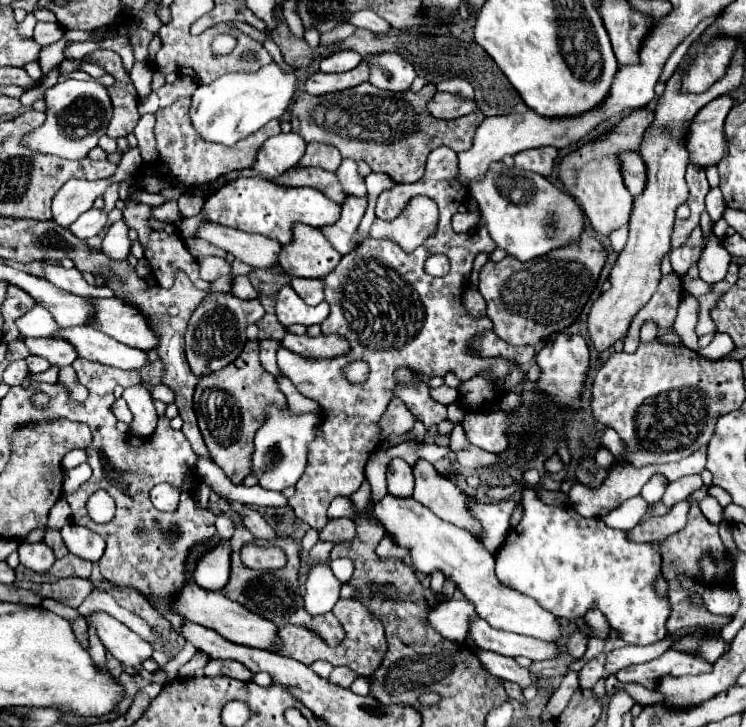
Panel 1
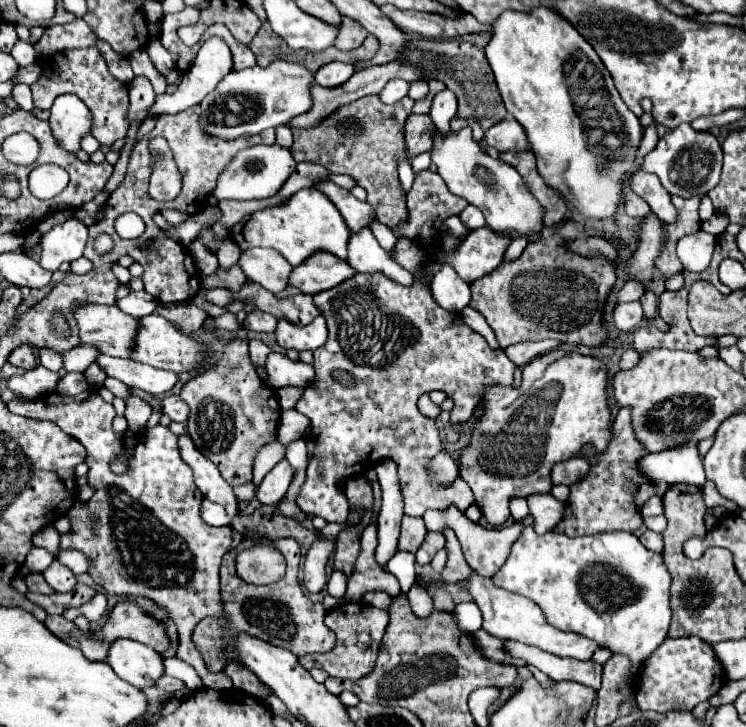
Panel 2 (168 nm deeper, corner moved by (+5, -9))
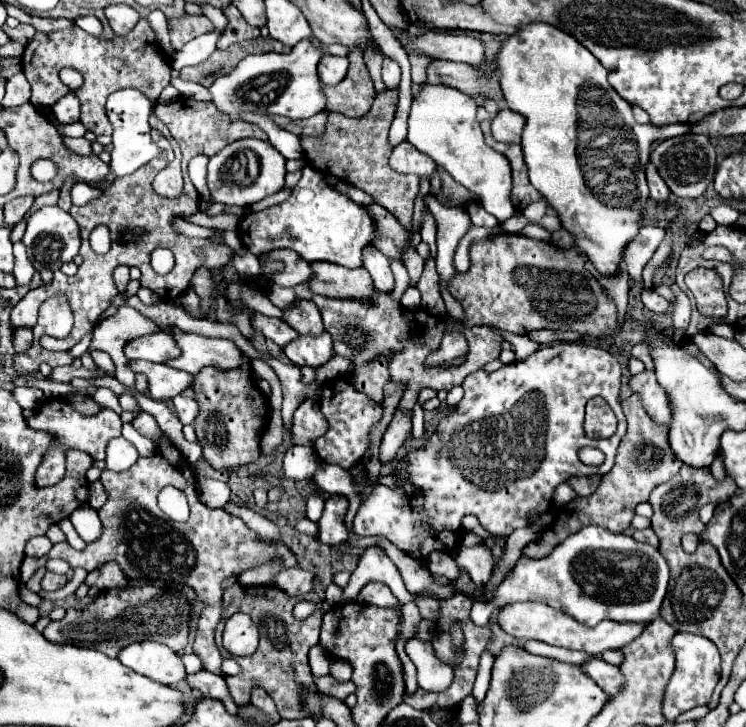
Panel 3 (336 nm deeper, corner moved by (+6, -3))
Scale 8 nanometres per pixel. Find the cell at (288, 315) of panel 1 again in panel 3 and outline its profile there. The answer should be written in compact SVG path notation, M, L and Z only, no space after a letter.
M328 331L320 335L300 335L284 345L284 353L292 363L318 367L334 355L332 337Z

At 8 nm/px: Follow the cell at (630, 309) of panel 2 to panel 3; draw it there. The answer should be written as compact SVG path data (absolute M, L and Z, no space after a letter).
M666 235L664 241L660 244L650 261L645 265L642 273L645 288L652 286L652 277L656 268L658 268L671 253L672 235Z

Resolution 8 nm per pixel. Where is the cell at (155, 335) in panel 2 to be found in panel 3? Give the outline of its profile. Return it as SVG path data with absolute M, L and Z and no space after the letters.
M174 327L170 331L180 349L180 355L176 359L166 361L168 367L182 369L182 371L194 375L206 365L212 365L216 369L234 369L234 367L242 365L240 349L228 339L202 337L202 335L186 333L178 327Z

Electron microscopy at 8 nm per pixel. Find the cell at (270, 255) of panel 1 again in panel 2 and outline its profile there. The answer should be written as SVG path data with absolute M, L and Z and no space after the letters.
M261 247L243 251L239 265L249 281L259 283L271 293L281 293L289 285L289 271L293 269L277 251Z

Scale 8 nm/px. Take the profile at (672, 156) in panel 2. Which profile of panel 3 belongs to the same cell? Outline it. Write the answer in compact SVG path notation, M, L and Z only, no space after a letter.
M686 133L672 139L664 139L650 153L650 161L658 167L658 173L662 175L662 179L676 197L690 197L690 199L700 197L712 183L716 173L716 149L710 137L706 135Z

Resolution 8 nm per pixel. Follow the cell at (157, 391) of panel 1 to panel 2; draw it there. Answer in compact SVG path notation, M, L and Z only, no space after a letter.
M167 395L163 399L163 413L169 415L173 421L185 423L189 417L189 405L179 395Z

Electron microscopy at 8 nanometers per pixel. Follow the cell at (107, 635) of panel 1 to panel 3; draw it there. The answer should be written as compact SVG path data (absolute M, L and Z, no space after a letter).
M154 641L126 645L118 653L118 661L162 685L174 685L186 675L178 653Z

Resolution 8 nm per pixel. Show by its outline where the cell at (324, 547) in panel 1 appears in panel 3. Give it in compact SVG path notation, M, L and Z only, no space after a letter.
M280 571L272 583L280 585L280 589L284 589L290 597L298 597L312 589L312 581L312 571Z

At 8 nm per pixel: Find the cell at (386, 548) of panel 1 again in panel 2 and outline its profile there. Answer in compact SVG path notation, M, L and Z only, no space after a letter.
M403 517L401 521L401 537L399 537L399 549L415 553L419 545L425 539L425 523L421 517Z

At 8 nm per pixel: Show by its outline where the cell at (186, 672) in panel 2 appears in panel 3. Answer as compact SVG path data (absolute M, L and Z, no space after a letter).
M182 653L182 655L180 655L180 661L184 663L186 673L198 673L198 671L202 669L202 661L200 661L200 657L194 655L194 653Z

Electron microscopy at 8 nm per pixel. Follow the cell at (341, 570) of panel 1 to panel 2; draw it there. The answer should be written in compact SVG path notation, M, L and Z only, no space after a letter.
M333 571L327 581L327 593L331 597L343 597L347 589L347 577L341 571Z

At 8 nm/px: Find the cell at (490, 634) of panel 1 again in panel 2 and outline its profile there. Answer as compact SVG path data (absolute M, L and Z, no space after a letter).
M507 641L507 649L513 657L525 659L527 665L541 669L553 681L577 681L599 691L601 687L601 665L595 661L579 661L569 657L557 657L541 651L539 647L523 645L517 641Z

